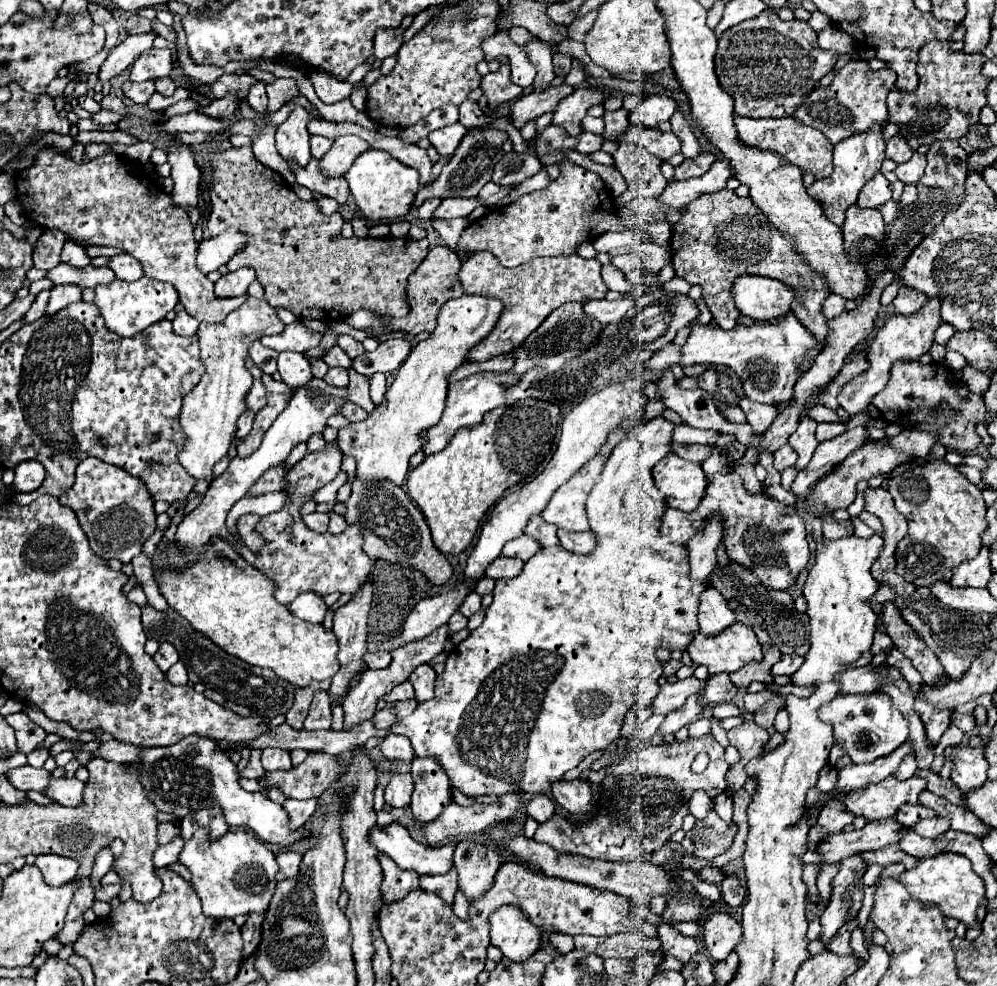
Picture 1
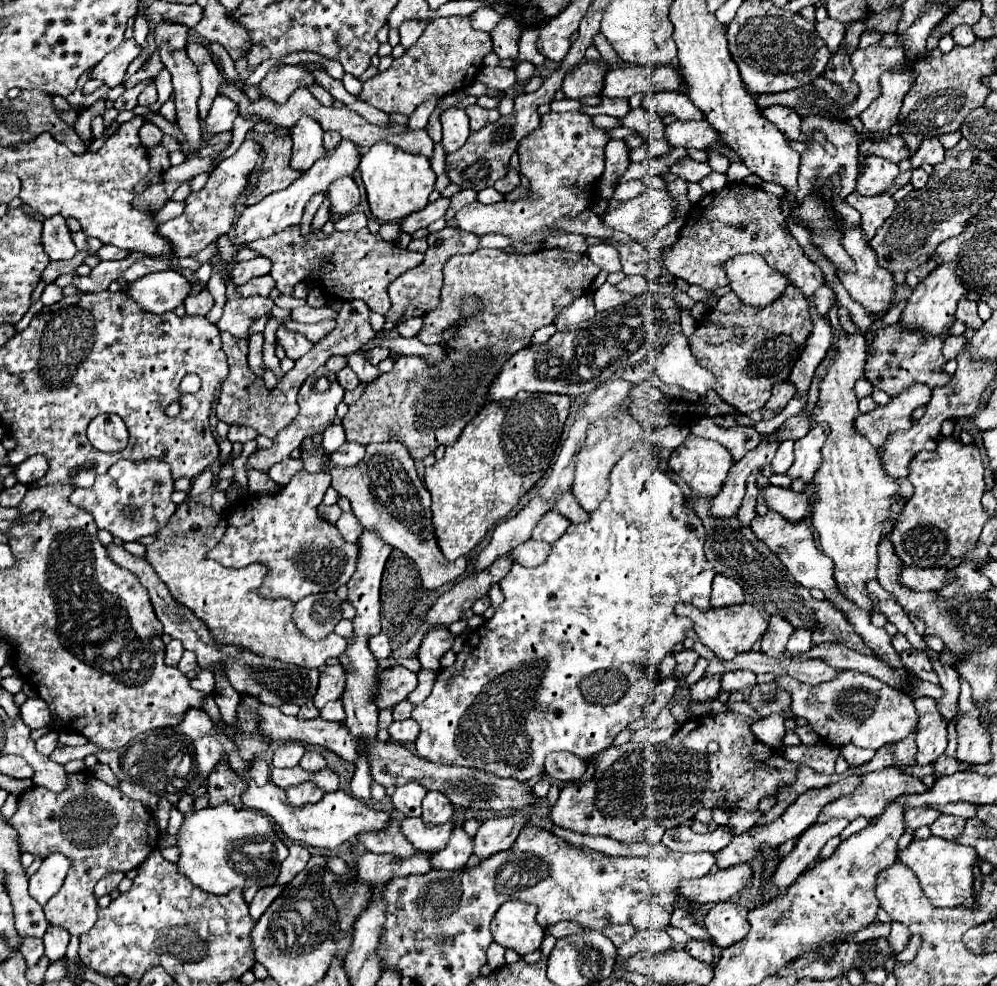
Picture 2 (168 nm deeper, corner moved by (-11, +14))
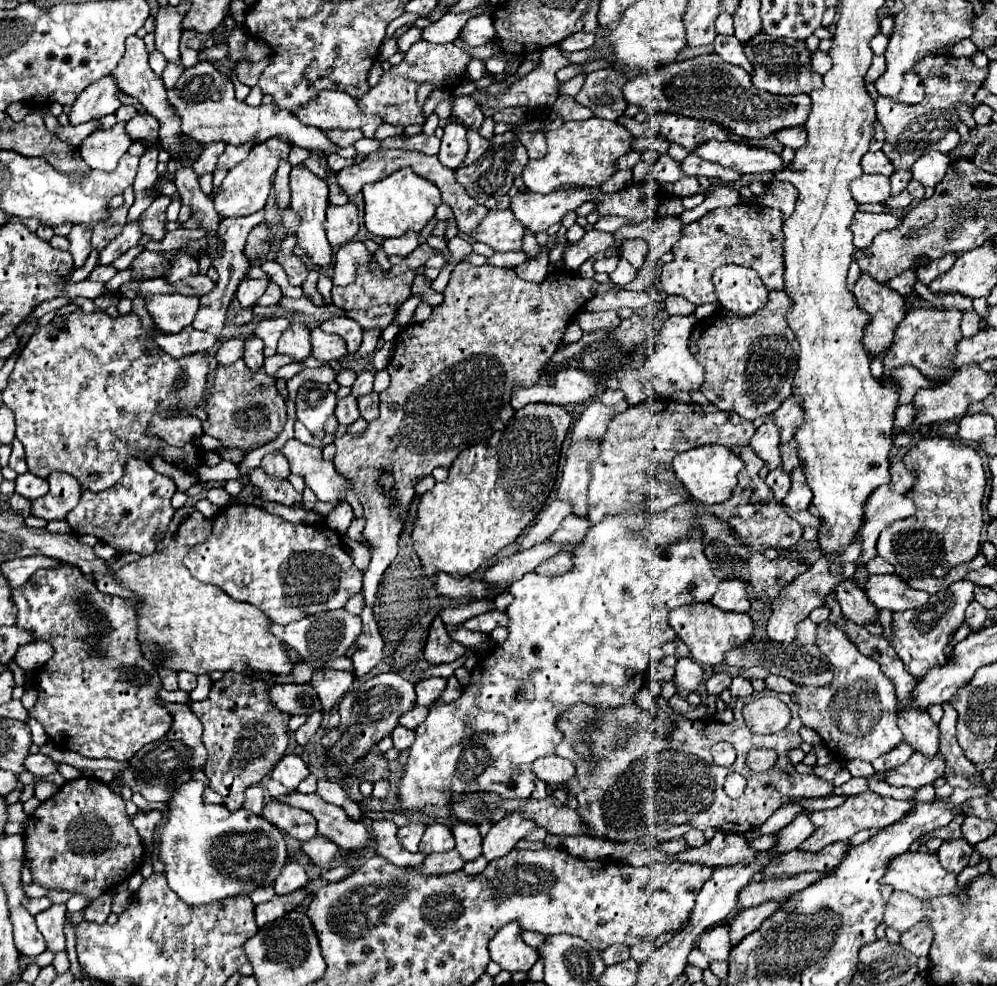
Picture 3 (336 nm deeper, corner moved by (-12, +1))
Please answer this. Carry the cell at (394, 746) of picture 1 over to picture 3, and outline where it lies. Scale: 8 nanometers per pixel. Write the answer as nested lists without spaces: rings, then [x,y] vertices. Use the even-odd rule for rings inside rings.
[[[396,727],[394,731],[392,731],[392,741],[394,741],[394,747],[398,749],[398,751],[404,751],[404,749],[410,749],[410,745],[414,743],[414,739],[416,739],[416,735],[414,735],[414,731],[412,729],[404,729],[404,727]]]

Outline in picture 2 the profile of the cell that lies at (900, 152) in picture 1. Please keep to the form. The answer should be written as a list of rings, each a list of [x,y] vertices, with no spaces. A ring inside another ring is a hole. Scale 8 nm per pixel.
[[[889,136],[883,142],[865,140],[859,144],[859,152],[865,156],[885,156],[891,162],[901,162],[901,160],[909,158],[907,146],[901,136]]]

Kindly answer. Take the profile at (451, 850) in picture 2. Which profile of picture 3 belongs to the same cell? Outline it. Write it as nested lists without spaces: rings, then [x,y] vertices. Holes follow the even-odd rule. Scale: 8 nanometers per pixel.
[[[458,823],[452,827],[452,835],[456,841],[456,851],[464,861],[474,861],[482,855],[482,837],[478,827],[472,823]]]

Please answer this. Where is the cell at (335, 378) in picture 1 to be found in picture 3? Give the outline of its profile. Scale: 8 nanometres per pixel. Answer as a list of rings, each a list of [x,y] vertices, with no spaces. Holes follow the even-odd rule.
[[[348,395],[348,397],[344,397],[344,399],[338,399],[338,405],[336,405],[336,413],[334,413],[334,415],[336,415],[338,423],[342,423],[342,425],[352,425],[352,423],[360,417],[356,399],[354,399],[352,395]]]

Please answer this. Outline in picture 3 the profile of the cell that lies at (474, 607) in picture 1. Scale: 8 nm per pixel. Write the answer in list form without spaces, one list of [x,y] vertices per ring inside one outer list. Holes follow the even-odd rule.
[[[486,611],[482,615],[476,615],[472,619],[468,619],[462,627],[466,627],[468,631],[482,631],[482,633],[490,633],[492,629],[496,629],[498,625],[508,625],[508,619],[506,619],[506,613],[502,611]]]

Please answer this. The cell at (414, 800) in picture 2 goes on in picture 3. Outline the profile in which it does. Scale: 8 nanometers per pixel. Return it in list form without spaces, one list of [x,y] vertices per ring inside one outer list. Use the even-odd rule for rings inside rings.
[[[410,819],[408,825],[398,829],[398,839],[408,851],[414,853],[414,851],[418,851],[418,843],[420,843],[424,829],[426,829],[426,825],[420,819]]]

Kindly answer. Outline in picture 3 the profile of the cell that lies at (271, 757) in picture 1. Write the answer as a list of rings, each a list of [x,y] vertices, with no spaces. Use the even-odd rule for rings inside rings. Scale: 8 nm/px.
[[[284,755],[280,763],[272,769],[270,777],[280,781],[288,789],[296,789],[298,783],[308,777],[308,765],[298,757],[298,755]]]

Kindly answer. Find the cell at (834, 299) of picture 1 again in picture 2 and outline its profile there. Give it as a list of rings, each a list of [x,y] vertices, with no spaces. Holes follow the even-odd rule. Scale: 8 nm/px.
[[[789,284],[771,306],[755,308],[745,306],[729,292],[697,322],[689,346],[697,360],[713,372],[715,392],[739,412],[751,414],[765,406],[775,382],[789,378],[789,372],[811,334],[811,308],[825,316],[831,308],[831,298],[835,298],[835,294],[827,286],[821,286],[811,298],[805,298],[795,284]]]

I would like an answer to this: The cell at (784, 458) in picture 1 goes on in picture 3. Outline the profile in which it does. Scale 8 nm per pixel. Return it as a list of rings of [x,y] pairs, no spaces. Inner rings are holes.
[[[780,465],[780,467],[776,467],[776,469],[772,469],[772,471],[768,473],[768,477],[766,477],[766,485],[774,491],[776,501],[782,503],[782,499],[786,497],[788,489],[790,489],[790,473],[784,471],[782,465]]]

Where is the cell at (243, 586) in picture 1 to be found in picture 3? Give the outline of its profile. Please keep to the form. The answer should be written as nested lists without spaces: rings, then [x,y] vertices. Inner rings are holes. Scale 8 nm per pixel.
[[[182,507],[174,513],[172,527],[168,527],[168,535],[160,541],[160,547],[152,555],[142,557],[140,561],[128,563],[122,569],[116,571],[120,581],[144,597],[142,603],[136,603],[138,607],[138,627],[140,627],[140,645],[144,651],[144,657],[152,663],[156,663],[158,669],[170,667],[174,671],[190,671],[194,675],[204,675],[212,671],[268,671],[272,675],[292,675],[294,663],[288,657],[288,651],[284,649],[284,641],[280,641],[272,631],[272,619],[264,615],[260,609],[252,607],[250,603],[242,603],[232,599],[228,593],[224,593],[216,585],[204,585],[198,579],[190,575],[190,571],[184,567],[182,559],[194,545],[202,543],[212,535],[212,519],[206,519],[196,507]]]

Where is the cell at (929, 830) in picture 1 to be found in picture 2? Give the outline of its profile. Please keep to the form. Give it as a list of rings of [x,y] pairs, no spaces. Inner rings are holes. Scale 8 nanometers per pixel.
[[[941,814],[933,824],[931,824],[931,832],[943,840],[955,840],[961,832],[963,832],[965,820],[963,818],[955,818],[955,816],[947,816]]]

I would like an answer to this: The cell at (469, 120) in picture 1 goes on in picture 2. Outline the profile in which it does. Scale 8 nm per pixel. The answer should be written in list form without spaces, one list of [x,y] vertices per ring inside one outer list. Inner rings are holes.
[[[477,104],[465,108],[465,112],[467,112],[469,120],[471,120],[471,130],[479,130],[487,122],[495,122],[499,118],[499,112],[497,110],[485,110],[485,108],[477,106]]]

